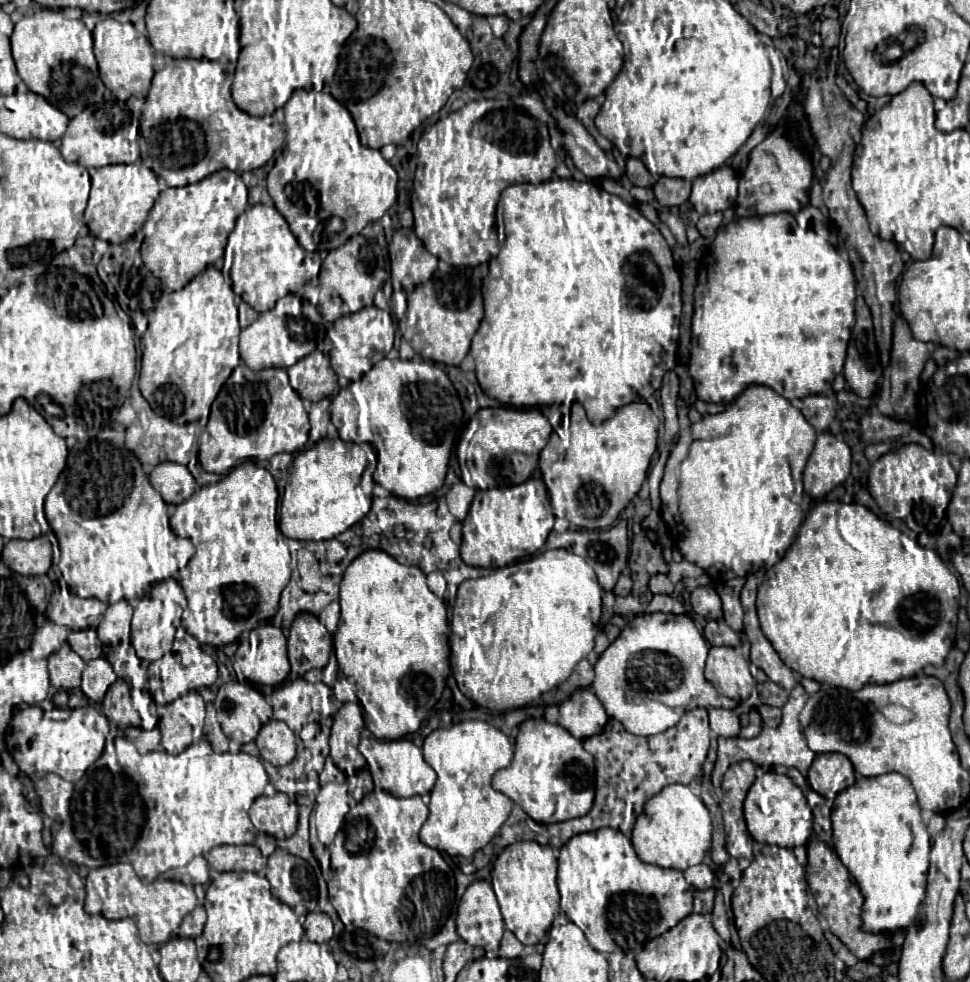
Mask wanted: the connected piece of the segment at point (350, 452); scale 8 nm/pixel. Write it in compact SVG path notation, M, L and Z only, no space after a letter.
M341 439L323 441L301 451L291 467L289 489L284 490L278 526L291 541L329 541L367 515L373 501L373 471L377 457L371 445L349 445Z

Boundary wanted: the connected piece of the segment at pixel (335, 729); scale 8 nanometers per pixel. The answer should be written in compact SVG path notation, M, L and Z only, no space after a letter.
M345 703L335 715L331 727L329 737L331 759L345 775L353 775L355 771L365 767L363 757L357 753L361 725L363 725L361 707L357 703Z

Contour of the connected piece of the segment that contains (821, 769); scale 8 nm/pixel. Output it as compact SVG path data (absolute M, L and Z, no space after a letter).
M819 753L809 767L807 779L815 793L829 799L835 799L839 791L857 781L849 757L841 753Z

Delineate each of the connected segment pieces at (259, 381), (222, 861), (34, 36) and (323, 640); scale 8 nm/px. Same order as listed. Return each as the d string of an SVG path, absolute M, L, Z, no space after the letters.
M239 365L233 373L231 373L231 379L223 385L215 405L211 407L211 415L209 415L209 421L207 421L207 427L205 427L205 433L201 435L201 443L199 443L199 463L201 467L207 471L207 473L227 473L237 461L245 461L245 459L271 459L273 455L277 453L294 453L305 447L309 439L309 415L303 405L301 405L301 397L291 389L289 385L289 379L287 379L287 373L283 369L265 369L265 371L259 371L259 373L251 373L245 365Z
M221 845L207 853L207 863L213 871L265 871L265 857L255 845Z
M55 9L23 15L11 33L11 51L17 73L27 89L35 95L43 95L51 107L59 107L69 119L91 103L97 103L105 93L93 59L91 31L81 19L67 19Z
M299 615L287 637L291 666L290 678L303 677L311 669L323 669L331 653L331 633L317 621L315 615Z

